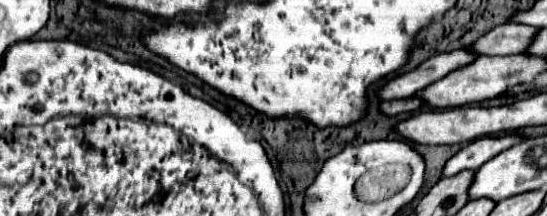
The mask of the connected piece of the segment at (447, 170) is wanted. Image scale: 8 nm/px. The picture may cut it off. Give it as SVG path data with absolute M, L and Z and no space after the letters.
M510 133L510 135L498 135L498 137L482 137L478 141L472 141L464 149L460 149L452 159L448 159L444 167L444 175L456 175L462 169L478 169L486 161L490 161L494 155L500 155L510 145L516 145L518 141L524 141L524 135Z

